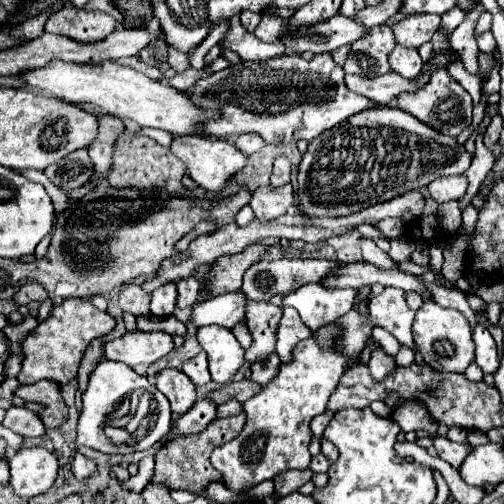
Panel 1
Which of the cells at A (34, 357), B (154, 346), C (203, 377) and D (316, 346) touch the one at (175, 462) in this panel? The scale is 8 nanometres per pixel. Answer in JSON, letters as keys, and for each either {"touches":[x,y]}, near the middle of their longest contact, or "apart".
{"A":"apart","B":"apart","C":"apart","D":{"touches":[225,443]}}

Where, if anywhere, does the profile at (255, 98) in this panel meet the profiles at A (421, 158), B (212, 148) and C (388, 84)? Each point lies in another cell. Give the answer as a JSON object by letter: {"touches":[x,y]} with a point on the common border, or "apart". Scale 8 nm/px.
{"A":{"touches":[342,121]},"B":{"touches":[215,137]},"C":{"touches":[356,92]}}

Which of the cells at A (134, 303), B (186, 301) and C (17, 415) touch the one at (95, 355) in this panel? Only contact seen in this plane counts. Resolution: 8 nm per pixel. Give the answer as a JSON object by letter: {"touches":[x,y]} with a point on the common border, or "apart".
{"A":"apart","B":"apart","C":"apart"}

